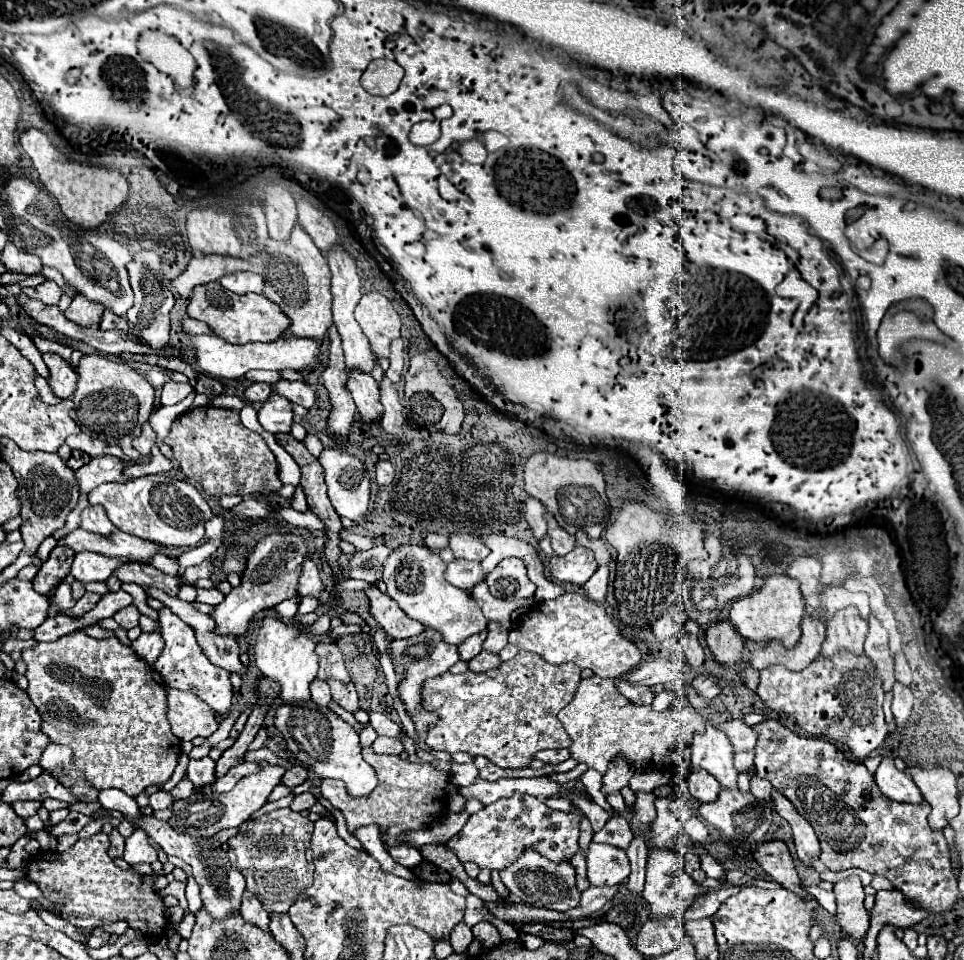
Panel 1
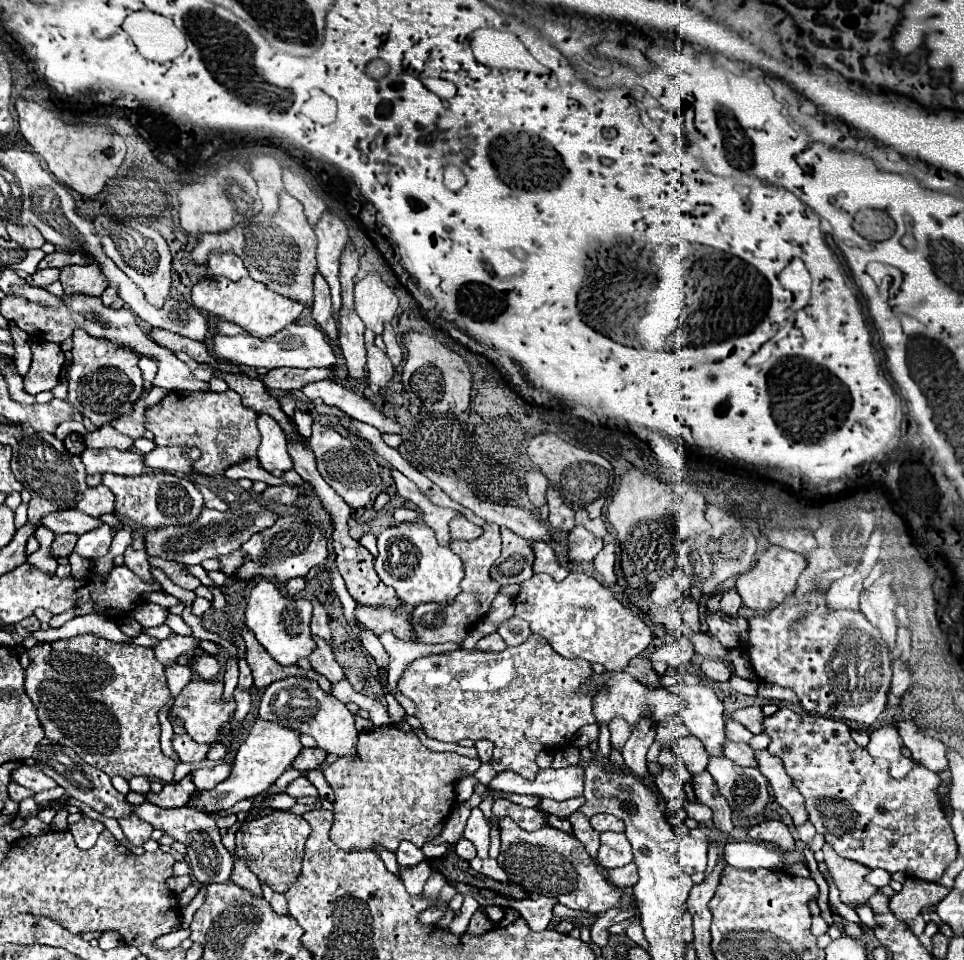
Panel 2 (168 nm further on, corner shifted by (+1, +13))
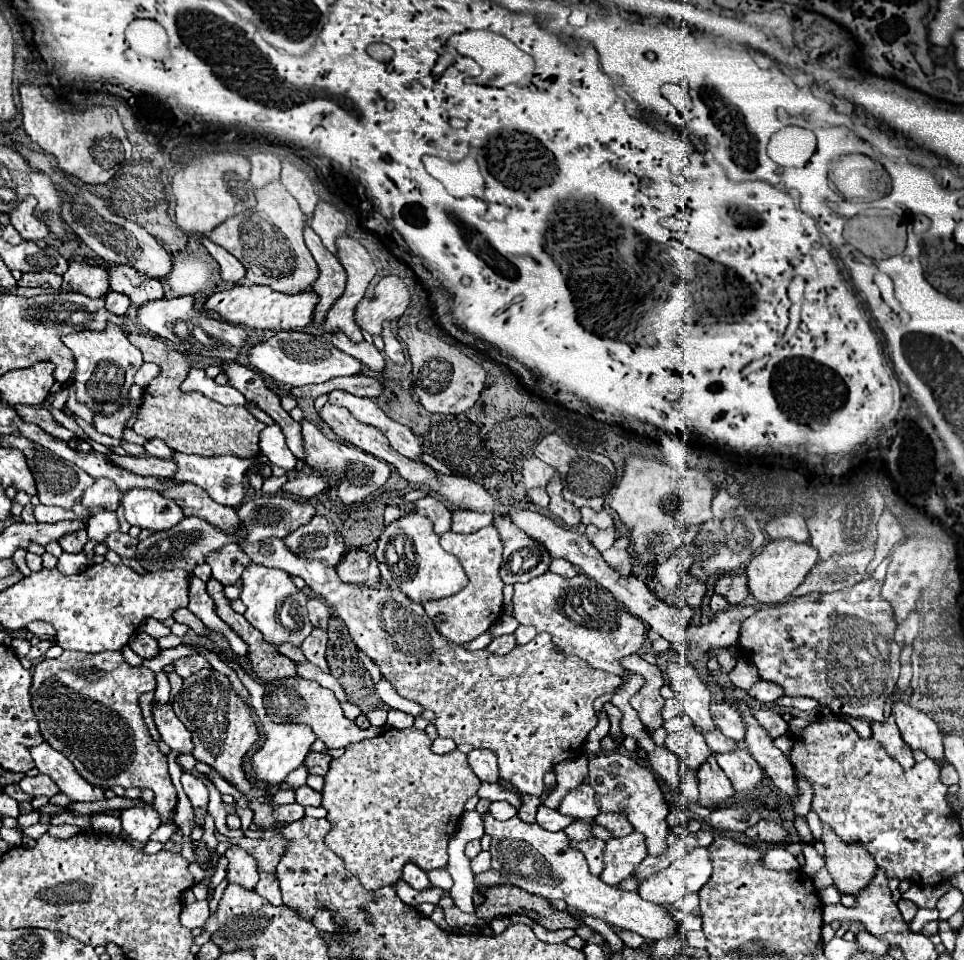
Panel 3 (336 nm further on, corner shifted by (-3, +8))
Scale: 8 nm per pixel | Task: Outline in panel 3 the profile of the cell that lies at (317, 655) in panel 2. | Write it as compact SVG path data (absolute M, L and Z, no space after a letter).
M312 629L312 633L302 641L300 649L306 655L306 659L314 665L318 665L322 671L328 673L328 665L324 659L324 651L326 651L326 643L328 643L328 635L322 629Z

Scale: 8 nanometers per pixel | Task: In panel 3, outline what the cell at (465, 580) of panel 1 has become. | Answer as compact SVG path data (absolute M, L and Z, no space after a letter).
M492 525L470 533L470 535L458 535L454 531L446 531L440 537L440 545L456 555L460 559L460 565L466 571L468 585L450 597L436 599L436 601L426 601L424 609L428 617L436 623L436 629L452 643L468 643L476 639L480 633L488 631L488 627L500 617L502 613L502 587L504 583L500 581L500 565L502 565L502 541Z

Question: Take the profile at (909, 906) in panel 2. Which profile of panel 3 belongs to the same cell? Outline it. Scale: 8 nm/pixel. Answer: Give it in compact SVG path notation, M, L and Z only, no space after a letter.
M900 899L900 901L898 901L898 907L900 907L902 915L904 915L904 921L912 921L914 915L916 915L916 911L918 911L916 903L912 903L912 901L908 901L908 899Z

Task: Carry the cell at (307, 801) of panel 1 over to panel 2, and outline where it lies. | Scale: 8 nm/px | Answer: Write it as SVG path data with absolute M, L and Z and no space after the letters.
M300 776L298 780L294 780L292 784L288 784L286 794L290 794L292 798L300 798L300 796L318 796L318 790L310 784L310 780L306 776Z

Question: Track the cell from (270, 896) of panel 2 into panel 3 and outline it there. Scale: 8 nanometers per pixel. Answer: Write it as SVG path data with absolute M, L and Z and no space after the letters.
M260 871L260 881L258 881L258 885L254 887L254 891L260 893L262 897L266 897L272 905L282 905L282 901L280 901L278 881L276 881L276 877L274 877L272 873L264 873L264 871Z

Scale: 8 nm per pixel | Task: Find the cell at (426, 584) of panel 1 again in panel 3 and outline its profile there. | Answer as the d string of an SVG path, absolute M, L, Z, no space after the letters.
M404 513L394 523L386 525L376 541L376 559L380 565L382 579L396 581L402 593L406 593L416 603L426 603L432 599L442 599L458 593L468 583L468 577L456 557L444 551L438 543L438 535L432 529L432 521L418 513Z

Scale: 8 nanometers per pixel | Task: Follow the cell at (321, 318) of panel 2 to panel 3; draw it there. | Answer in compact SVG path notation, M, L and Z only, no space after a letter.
M310 217L306 219L306 225L304 225L304 243L310 249L310 253L314 255L316 263L318 263L318 271L320 271L320 275L314 283L314 291L320 297L320 303L316 305L316 311L314 311L314 325L322 325L328 309L344 293L346 271L344 271L342 263L338 261L338 257L334 253L330 253L322 245L320 237L312 231Z

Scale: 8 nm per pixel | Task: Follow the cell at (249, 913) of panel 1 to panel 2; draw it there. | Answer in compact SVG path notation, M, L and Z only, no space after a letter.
M236 860L234 862L234 872L232 872L232 878L230 878L234 884L238 884L240 888L246 888L250 890L254 896L262 896L262 884L260 880L248 870L246 862L244 860Z

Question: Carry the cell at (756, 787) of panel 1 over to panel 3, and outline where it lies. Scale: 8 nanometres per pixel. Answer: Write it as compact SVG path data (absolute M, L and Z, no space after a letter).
M718 729L714 731L702 731L708 747L714 751L714 753L730 753L734 747L736 747L736 741L724 737Z

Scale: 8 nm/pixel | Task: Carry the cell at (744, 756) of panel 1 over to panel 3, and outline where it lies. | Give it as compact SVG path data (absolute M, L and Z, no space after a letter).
M716 701L712 703L712 719L716 727L730 739L734 741L744 741L744 723L740 721L740 713L732 709L726 701Z

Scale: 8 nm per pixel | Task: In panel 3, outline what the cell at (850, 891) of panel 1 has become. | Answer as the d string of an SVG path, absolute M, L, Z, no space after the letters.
M822 823L822 843L826 847L826 869L830 871L834 885L840 893L856 895L868 881L872 881L876 863L872 855L860 847L844 843L826 823Z

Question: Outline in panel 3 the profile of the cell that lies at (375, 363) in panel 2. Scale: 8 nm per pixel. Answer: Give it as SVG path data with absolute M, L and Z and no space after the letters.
M336 331L336 333L330 333L330 339L336 347L340 347L340 351L356 357L358 361L362 361L364 365L368 365L372 371L376 373L382 373L384 371L384 357L382 353L372 345L372 343L366 343L366 341L360 341L360 343L354 343L350 341L342 331Z

